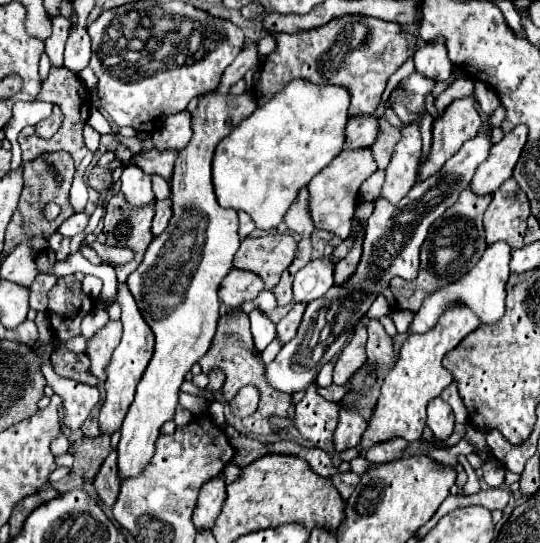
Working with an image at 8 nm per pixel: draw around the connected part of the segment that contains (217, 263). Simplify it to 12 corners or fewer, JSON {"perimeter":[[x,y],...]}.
{"perimeter":[[205,92],[171,178],[173,216],[125,280],[155,350],[117,446],[139,476],[209,350],[237,212],[215,144],[257,104]]}

